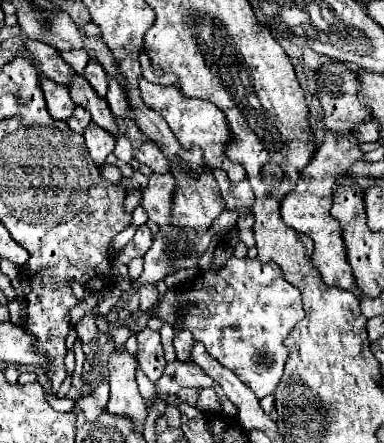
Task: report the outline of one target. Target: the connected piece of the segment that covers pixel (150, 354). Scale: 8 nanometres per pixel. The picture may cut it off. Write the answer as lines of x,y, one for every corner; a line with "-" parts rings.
144,329
138,333
138,355
136,355
136,359
138,359
144,375
152,383
156,383
156,379
164,371
164,361
160,365
156,365
156,331

